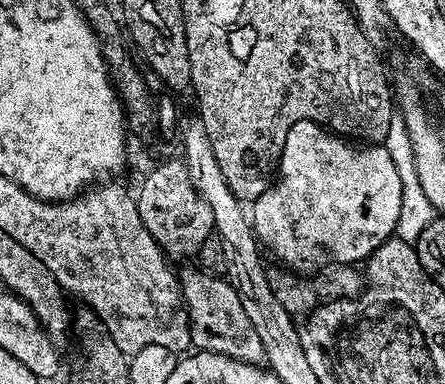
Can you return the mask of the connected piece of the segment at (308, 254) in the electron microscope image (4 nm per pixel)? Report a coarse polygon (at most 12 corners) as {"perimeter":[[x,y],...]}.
{"perimeter":[[317,122],[289,128],[249,210],[285,265],[359,264],[396,233],[401,176]]}

